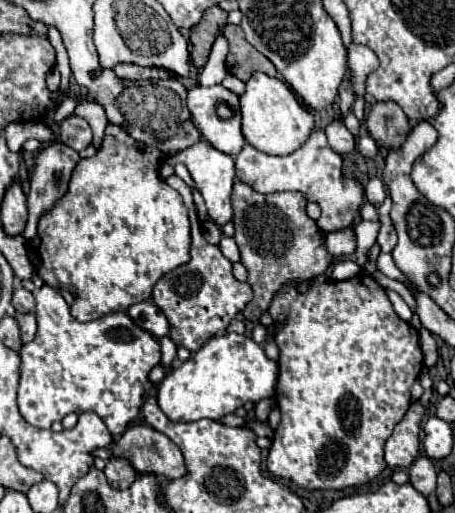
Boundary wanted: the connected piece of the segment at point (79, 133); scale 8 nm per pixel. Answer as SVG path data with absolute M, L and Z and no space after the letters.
M73 115L73 117L67 117L63 123L61 123L61 133L59 133L61 141L69 147L73 147L75 151L83 151L85 147L91 145L93 141L93 135L91 135L91 127L85 119Z

